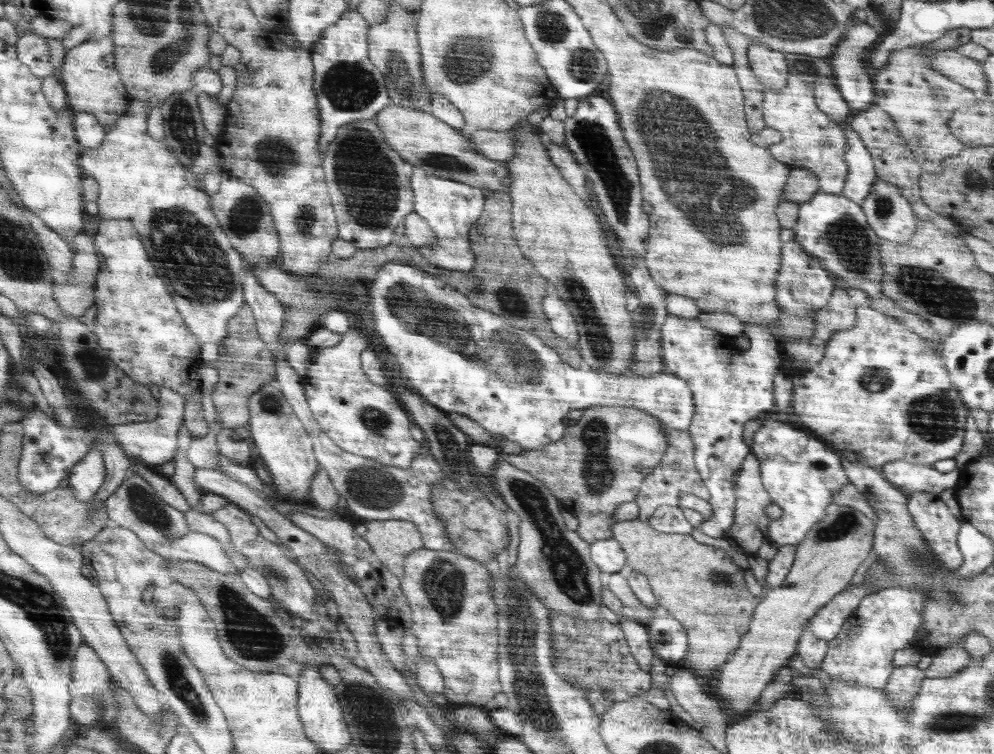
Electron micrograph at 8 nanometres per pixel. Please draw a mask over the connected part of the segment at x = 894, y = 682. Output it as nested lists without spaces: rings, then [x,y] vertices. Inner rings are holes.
[[[916,665],[894,667],[883,690],[887,691],[887,697],[893,702],[893,706],[899,712],[905,712],[911,708],[909,704],[920,692],[924,680],[926,670],[921,670]]]

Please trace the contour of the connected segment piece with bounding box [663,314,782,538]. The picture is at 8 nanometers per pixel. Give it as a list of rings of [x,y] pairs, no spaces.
[[[669,314],[666,324],[663,326],[663,356],[667,364],[666,373],[674,373],[682,381],[685,381],[694,396],[695,413],[689,426],[694,445],[695,466],[702,476],[703,482],[710,491],[711,498],[708,504],[712,507],[712,515],[703,519],[700,530],[714,538],[727,538],[731,526],[735,522],[735,480],[743,467],[751,448],[744,443],[742,433],[744,424],[748,420],[765,418],[765,415],[776,411],[776,378],[780,378],[782,368],[782,356],[776,350],[776,344],[770,344],[762,340],[764,336],[752,334],[752,344],[748,350],[742,351],[736,344],[736,337],[721,334],[711,327],[705,328],[700,319],[684,319],[678,314]]]

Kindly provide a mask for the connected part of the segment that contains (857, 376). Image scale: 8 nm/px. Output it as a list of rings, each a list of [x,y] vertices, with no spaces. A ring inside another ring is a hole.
[[[858,307],[858,321],[854,330],[840,330],[832,340],[828,341],[826,356],[810,371],[804,371],[801,375],[793,378],[794,390],[791,395],[792,404],[790,410],[794,410],[800,416],[800,424],[812,428],[820,438],[828,440],[826,444],[834,449],[837,453],[843,455],[844,452],[854,453],[863,457],[861,462],[864,466],[871,468],[881,468],[890,462],[904,461],[910,464],[920,464],[924,466],[933,466],[938,460],[946,458],[956,458],[963,451],[963,442],[966,434],[967,418],[970,415],[970,409],[960,399],[959,392],[955,391],[954,384],[951,383],[950,371],[947,369],[943,356],[937,351],[932,350],[926,341],[919,338],[918,335],[912,334],[904,323],[896,322],[895,319],[886,316],[884,313],[871,307]]]

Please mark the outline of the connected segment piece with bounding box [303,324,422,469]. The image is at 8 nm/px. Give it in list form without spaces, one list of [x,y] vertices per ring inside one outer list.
[[[351,324],[339,344],[313,353],[303,382],[307,402],[319,425],[336,446],[364,459],[406,469],[412,465],[422,442],[412,438],[412,424],[408,414],[398,406],[395,395],[390,390],[372,384],[364,376],[360,368],[360,354],[368,348],[369,343],[369,337],[361,329],[361,324]]]

